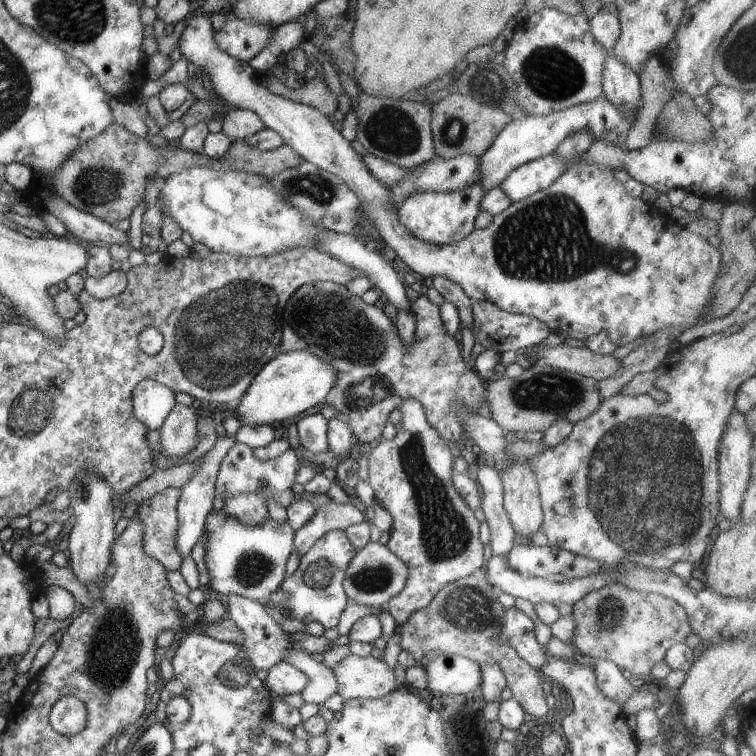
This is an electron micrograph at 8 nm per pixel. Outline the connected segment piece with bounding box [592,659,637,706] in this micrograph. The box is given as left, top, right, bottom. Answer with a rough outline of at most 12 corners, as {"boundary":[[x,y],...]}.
{"boundary":[[597,659],[597,688],[620,706],[637,690],[611,661]]}

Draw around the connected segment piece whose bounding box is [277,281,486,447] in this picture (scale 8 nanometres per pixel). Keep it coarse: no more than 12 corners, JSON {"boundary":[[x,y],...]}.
{"boundary":[[345,285],[286,300],[277,351],[330,364],[323,402],[356,442],[405,399],[449,443],[485,383],[419,288],[405,344]]}

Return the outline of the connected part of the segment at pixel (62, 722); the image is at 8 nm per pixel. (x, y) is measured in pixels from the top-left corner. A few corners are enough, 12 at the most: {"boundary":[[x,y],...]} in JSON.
{"boundary":[[72,697],[51,707],[57,734],[73,736],[86,724],[84,702]]}

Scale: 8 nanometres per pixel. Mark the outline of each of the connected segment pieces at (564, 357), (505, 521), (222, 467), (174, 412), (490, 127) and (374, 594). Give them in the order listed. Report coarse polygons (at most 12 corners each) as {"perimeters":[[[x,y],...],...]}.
{"perimeters":[[[535,344],[534,357],[556,369],[596,381],[619,361],[585,346]],[[491,461],[477,471],[480,508],[493,555],[514,545],[502,505],[502,482]],[[234,442],[221,459],[213,495],[262,492],[286,508],[298,467],[291,448],[273,460]],[[175,403],[159,428],[161,454],[178,460],[197,443],[197,404]],[[455,92],[430,106],[436,156],[479,157],[512,121]],[[385,545],[355,551],[340,581],[349,600],[382,607],[407,567]]]}

